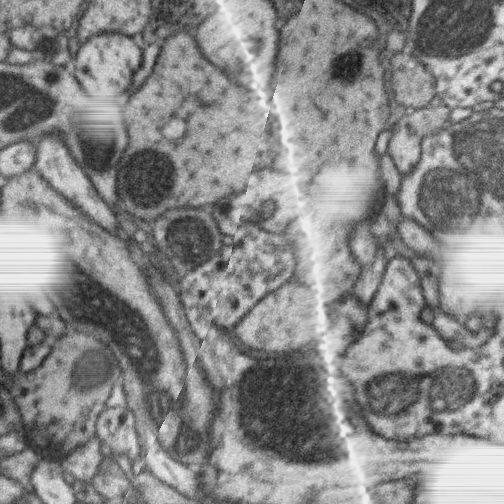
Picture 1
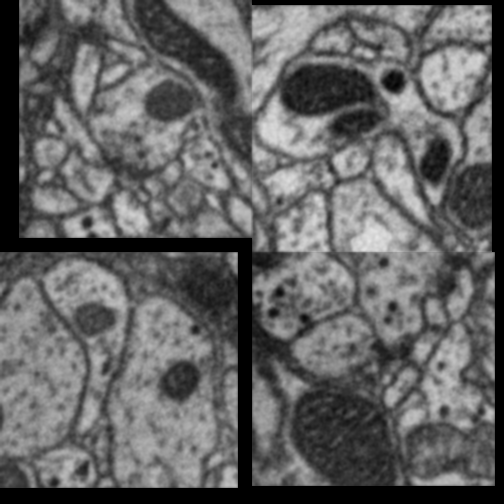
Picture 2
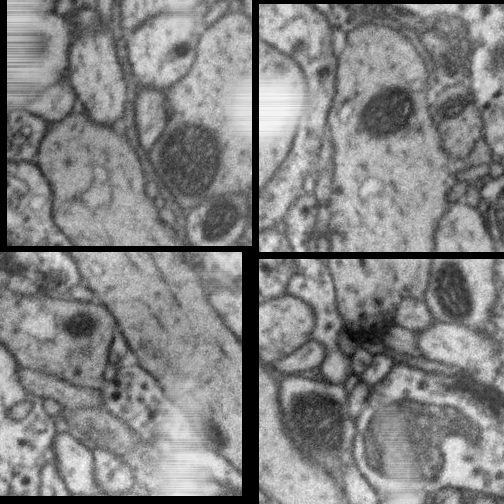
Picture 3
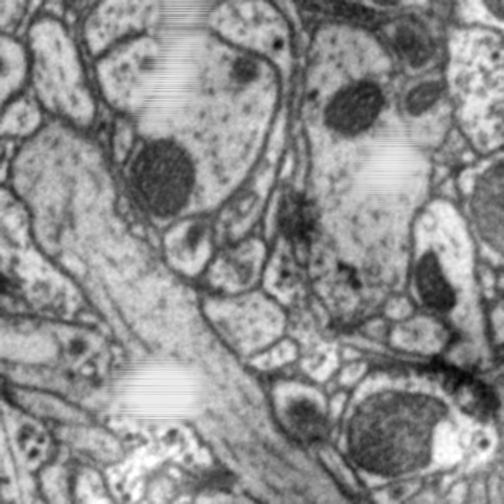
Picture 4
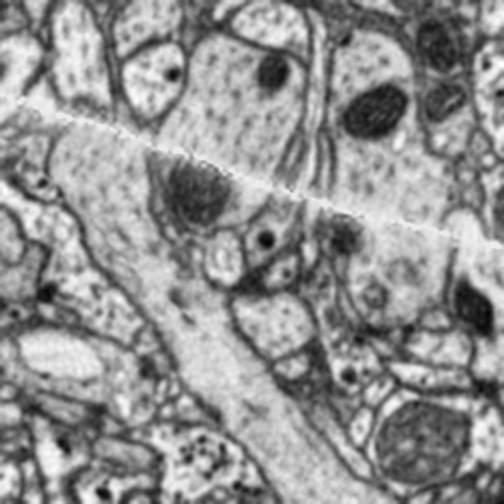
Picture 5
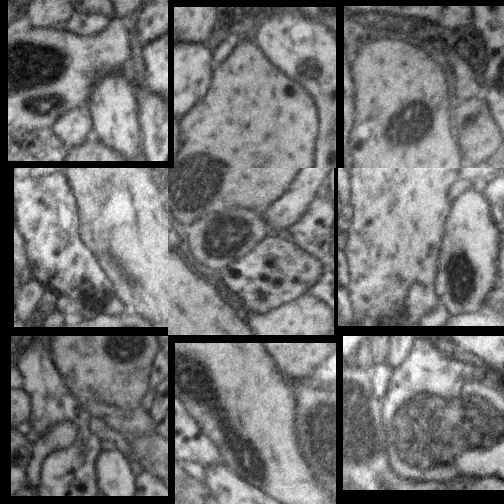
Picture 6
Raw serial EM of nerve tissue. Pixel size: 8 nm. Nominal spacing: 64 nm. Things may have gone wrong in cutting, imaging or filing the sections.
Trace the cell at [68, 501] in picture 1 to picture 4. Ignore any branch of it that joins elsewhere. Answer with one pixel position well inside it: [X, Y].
[92, 501]

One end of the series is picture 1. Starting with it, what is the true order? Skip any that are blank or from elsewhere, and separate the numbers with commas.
1, 2, 6, 3, 4, 5

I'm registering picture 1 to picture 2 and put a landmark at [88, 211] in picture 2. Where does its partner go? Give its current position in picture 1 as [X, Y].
[16, 493]

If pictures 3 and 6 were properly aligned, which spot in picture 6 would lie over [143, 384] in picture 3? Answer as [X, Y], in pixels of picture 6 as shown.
[179, 416]

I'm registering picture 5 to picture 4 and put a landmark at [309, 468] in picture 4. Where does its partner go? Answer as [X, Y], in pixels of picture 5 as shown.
[339, 476]

